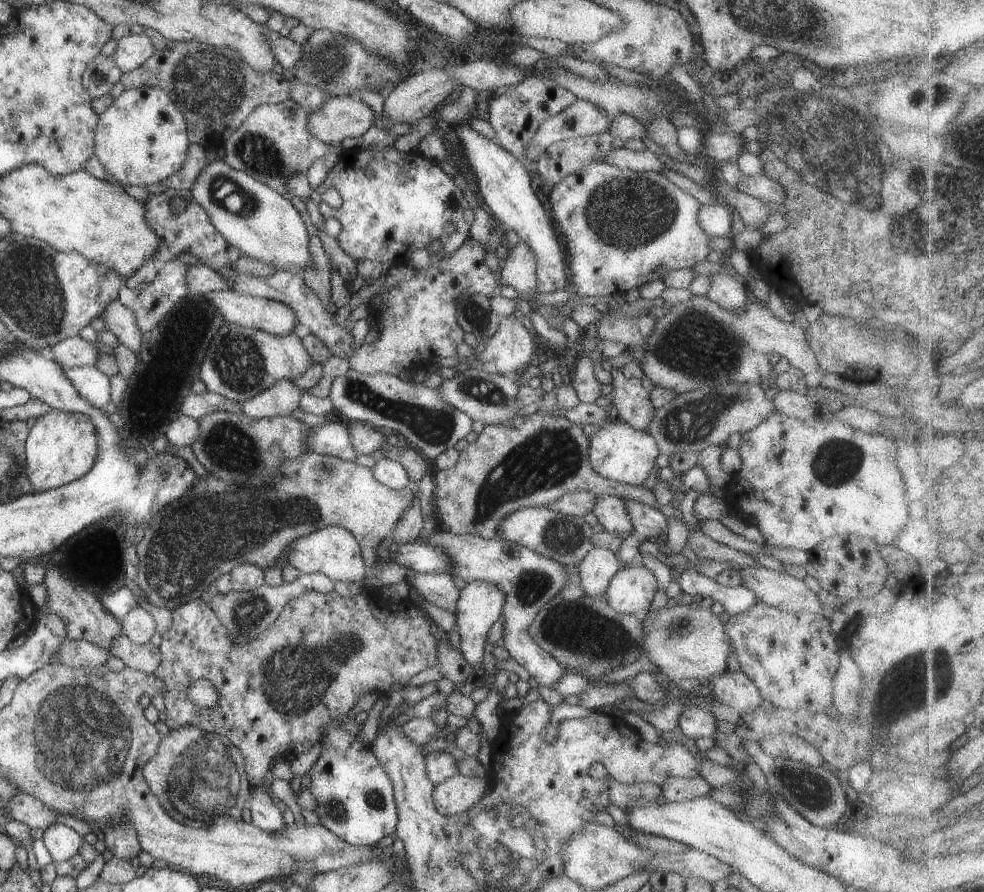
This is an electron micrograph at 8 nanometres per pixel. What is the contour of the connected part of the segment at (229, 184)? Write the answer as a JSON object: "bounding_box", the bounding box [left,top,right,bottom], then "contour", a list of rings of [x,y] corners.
{"bounding_box":[188,158,311,275],"contour":[[[216,158],[199,171],[198,177],[188,191],[191,198],[208,214],[214,229],[229,244],[241,251],[243,256],[250,256],[252,259],[271,265],[275,271],[287,271],[294,275],[303,274],[304,269],[311,262],[311,256],[307,251],[309,238],[299,214],[285,196],[275,192],[266,184],[244,172],[232,169],[223,160]]]}

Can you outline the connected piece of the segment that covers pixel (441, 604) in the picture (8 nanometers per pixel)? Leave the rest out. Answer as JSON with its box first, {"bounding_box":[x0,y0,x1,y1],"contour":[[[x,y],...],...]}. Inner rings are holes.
{"bounding_box":[405,570,459,612],"contour":[[[407,570],[405,578],[420,598],[433,606],[455,612],[454,604],[458,599],[459,589],[453,585],[451,574],[447,571],[420,573]]]}

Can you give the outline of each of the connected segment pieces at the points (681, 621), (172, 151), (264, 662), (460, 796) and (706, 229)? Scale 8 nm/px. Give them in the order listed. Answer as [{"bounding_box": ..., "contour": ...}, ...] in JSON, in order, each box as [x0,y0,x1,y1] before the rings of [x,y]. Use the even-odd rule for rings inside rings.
[{"bounding_box":[640,605,733,683],"contour":[[[672,605],[640,615],[642,624],[642,654],[658,668],[659,672],[677,683],[682,678],[709,680],[726,669],[725,659],[733,653],[729,637],[722,630],[718,615],[709,607],[698,609],[689,605]]]},{"bounding_box":[93,85,188,187],"contour":[[[143,85],[121,92],[98,116],[93,152],[111,174],[111,182],[146,187],[166,179],[183,164],[188,144],[186,122],[175,102],[164,89]]]},{"bounding_box":[152,587,472,787],"contour":[[[363,587],[359,593],[349,597],[343,597],[335,593],[334,590],[328,593],[321,594],[314,590],[306,590],[303,594],[296,596],[294,599],[289,599],[287,604],[281,609],[277,618],[262,630],[255,638],[242,642],[240,645],[231,645],[230,636],[225,630],[225,627],[220,624],[219,619],[215,613],[209,608],[209,605],[201,599],[191,599],[174,609],[170,610],[172,616],[171,626],[163,634],[160,634],[160,645],[158,646],[160,652],[160,663],[158,667],[152,672],[162,682],[161,696],[164,700],[165,720],[164,723],[173,730],[178,726],[193,725],[200,731],[208,733],[217,733],[226,736],[233,746],[236,746],[241,753],[244,762],[244,771],[246,779],[251,787],[262,783],[264,774],[270,769],[274,763],[274,759],[279,757],[286,758],[287,761],[292,760],[297,755],[306,752],[311,746],[318,742],[320,730],[333,719],[345,715],[351,710],[351,707],[356,703],[357,696],[361,692],[375,691],[378,694],[389,695],[392,691],[395,692],[401,689],[408,680],[415,676],[425,668],[437,668],[441,676],[456,686],[461,686],[465,681],[471,678],[472,666],[463,658],[459,650],[451,649],[449,642],[438,642],[433,638],[431,630],[428,628],[427,616],[421,608],[409,600],[403,601],[385,601],[381,598],[378,589]],[[195,679],[207,679],[214,687],[217,693],[217,700],[209,707],[197,706],[192,704],[190,698],[186,695],[190,682]]]},{"bounding_box":[432,773,487,816],"contour":[[[457,773],[447,777],[432,788],[435,810],[443,816],[465,812],[486,793],[487,775],[468,777]]]},{"bounding_box":[696,202,732,237],"contour":[[[717,202],[715,205],[701,205],[696,219],[700,229],[708,237],[729,237],[732,221],[731,206]]]}]

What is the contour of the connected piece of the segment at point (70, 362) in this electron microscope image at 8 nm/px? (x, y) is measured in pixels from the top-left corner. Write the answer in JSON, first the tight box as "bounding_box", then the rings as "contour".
{"bounding_box":[46,334,98,369],"contour":[[[78,334],[65,337],[46,350],[47,358],[55,361],[62,369],[94,365],[98,354],[98,350]]]}

